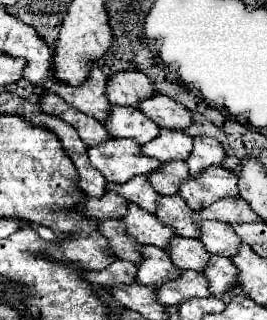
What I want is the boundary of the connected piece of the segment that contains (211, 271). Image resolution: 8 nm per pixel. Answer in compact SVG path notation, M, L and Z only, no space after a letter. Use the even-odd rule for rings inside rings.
M213 255L209 259L209 265L205 269L205 277L209 279L209 291L215 295L215 297L221 297L223 293L235 289L239 285L237 281L237 265L233 265L231 259L227 257L217 257Z

